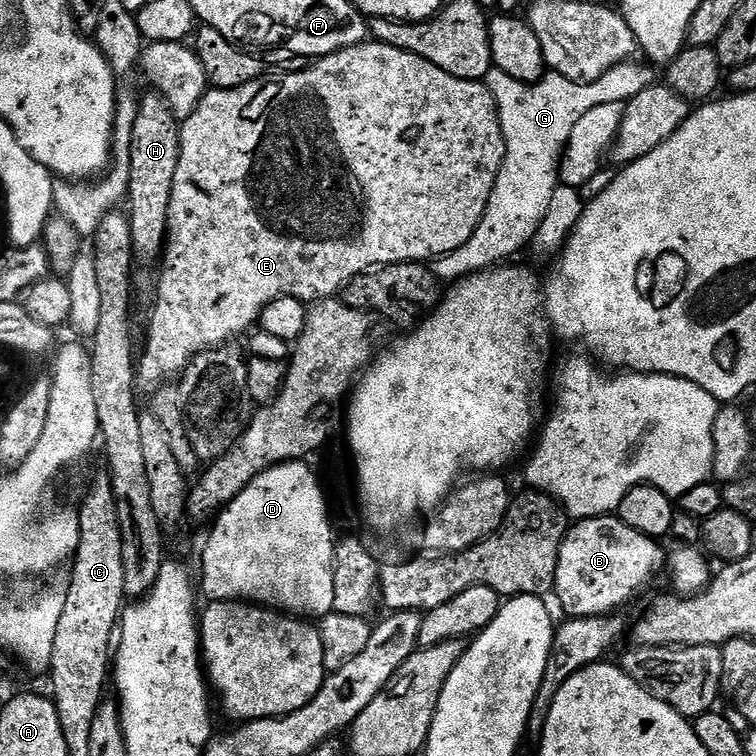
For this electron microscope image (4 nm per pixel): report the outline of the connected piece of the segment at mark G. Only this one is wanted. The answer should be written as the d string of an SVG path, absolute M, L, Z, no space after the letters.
M637 62L619 64L610 69L602 78L589 84L581 84L579 80L566 80L555 75L545 75L543 80L534 84L523 84L506 75L501 68L493 66L486 77L486 87L496 100L496 112L500 115L500 125L504 135L504 161L500 167L498 178L494 182L494 190L490 194L490 202L482 214L482 222L478 222L478 230L470 234L470 242L466 246L458 246L458 250L450 250L450 254L442 254L431 261L430 267L436 279L441 282L455 282L464 276L473 276L476 272L485 272L487 268L503 265L511 256L516 256L524 247L531 245L538 234L538 226L542 226L542 218L546 218L546 210L550 207L550 198L560 184L560 156L564 153L566 142L574 125L586 113L594 110L594 106L606 106L606 102L618 102L625 105L642 90L653 87L653 69L643 68Z

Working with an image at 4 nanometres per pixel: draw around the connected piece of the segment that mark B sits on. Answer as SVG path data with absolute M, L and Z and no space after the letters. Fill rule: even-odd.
M612 514L573 523L558 554L554 596L572 618L615 613L635 592L642 591L651 582L655 566L665 565L665 549L656 544L659 543L653 537L630 530L626 522Z

